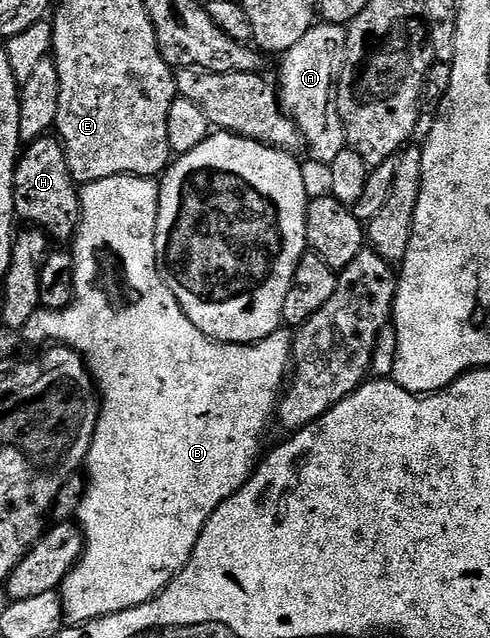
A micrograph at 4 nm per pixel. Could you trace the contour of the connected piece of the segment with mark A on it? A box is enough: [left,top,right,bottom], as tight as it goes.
[278,23,348,165]

